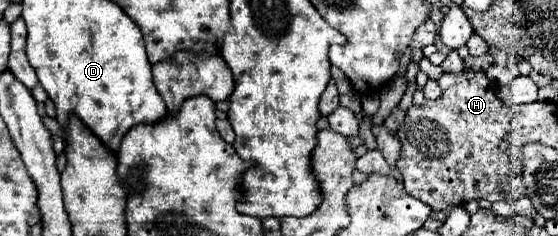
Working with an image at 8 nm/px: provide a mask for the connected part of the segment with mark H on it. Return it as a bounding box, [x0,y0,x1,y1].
[397,70,535,210]

